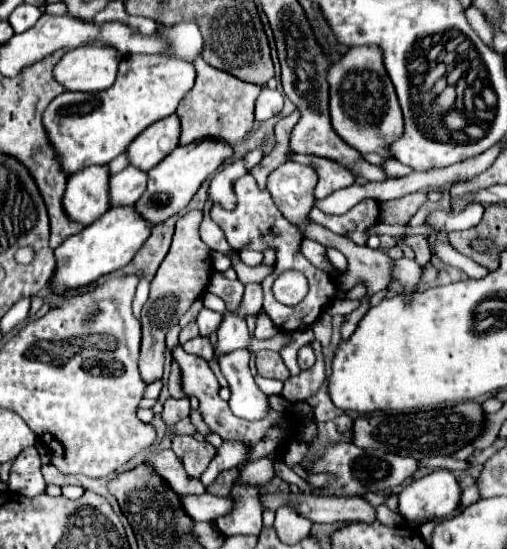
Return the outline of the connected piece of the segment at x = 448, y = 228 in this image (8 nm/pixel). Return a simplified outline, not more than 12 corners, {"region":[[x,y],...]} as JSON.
{"region":[[477,202],[463,212],[433,212],[427,224],[443,220],[439,232],[473,228],[483,218]]}

